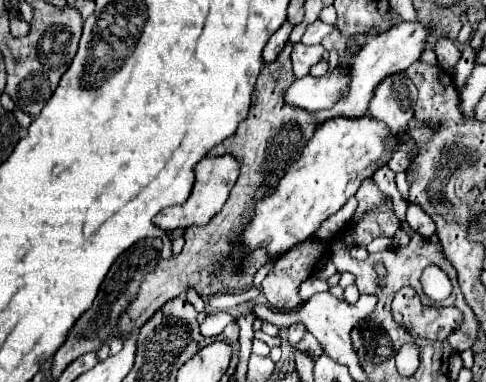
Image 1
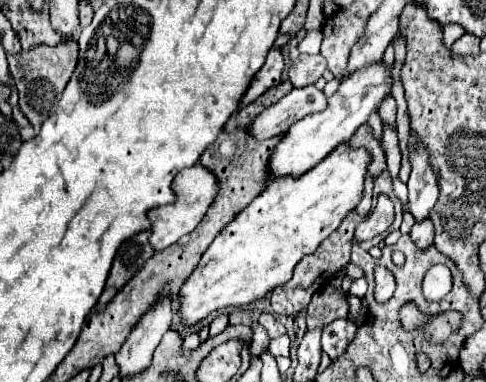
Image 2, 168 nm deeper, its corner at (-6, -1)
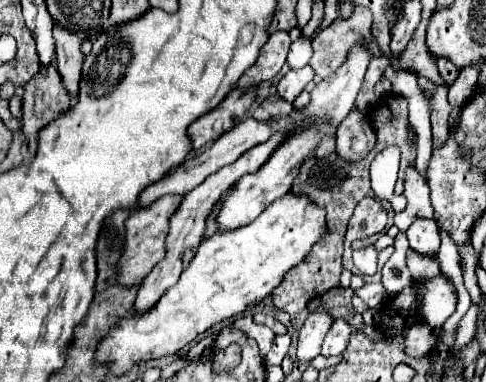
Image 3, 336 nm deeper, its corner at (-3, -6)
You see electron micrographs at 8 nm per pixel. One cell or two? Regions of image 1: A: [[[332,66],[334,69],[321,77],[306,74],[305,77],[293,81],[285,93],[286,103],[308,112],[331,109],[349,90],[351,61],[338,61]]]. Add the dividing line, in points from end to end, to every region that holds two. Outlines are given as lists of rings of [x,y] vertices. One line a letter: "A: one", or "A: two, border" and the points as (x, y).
A: one

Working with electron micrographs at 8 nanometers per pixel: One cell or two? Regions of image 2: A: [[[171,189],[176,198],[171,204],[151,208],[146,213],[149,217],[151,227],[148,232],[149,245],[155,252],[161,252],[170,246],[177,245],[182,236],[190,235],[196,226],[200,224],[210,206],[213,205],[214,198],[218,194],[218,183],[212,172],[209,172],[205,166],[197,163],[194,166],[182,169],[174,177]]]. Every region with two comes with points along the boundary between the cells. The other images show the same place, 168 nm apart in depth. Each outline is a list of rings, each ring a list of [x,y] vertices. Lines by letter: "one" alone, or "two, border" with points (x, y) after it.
A: one

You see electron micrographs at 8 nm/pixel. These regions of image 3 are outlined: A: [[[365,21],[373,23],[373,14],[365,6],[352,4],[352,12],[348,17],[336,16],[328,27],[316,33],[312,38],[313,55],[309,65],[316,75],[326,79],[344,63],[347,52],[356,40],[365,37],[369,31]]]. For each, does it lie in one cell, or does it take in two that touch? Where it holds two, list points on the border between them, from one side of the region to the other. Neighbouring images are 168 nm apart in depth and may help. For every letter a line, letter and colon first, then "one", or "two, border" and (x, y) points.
A: one

